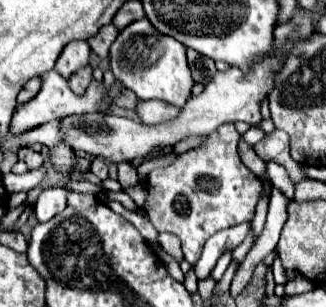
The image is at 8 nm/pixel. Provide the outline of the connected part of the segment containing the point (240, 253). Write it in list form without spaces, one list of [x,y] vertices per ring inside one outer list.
[[[249,232],[247,240],[245,240],[245,242],[241,242],[241,244],[239,244],[239,246],[233,250],[233,260],[235,260],[237,264],[241,264],[241,262],[245,260],[247,252],[251,250],[251,246],[253,246],[253,232]]]

